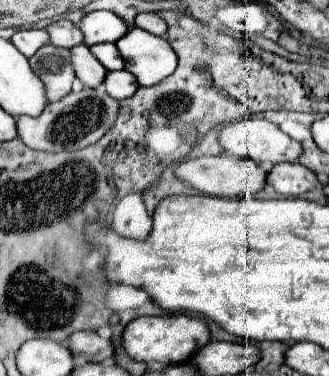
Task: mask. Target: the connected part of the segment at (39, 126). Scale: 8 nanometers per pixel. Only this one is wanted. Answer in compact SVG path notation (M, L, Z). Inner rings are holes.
M82 88L80 92L70 92L58 102L48 102L44 112L36 118L18 116L16 128L18 138L32 150L44 152L62 152L62 150L80 150L98 142L104 132L114 124L118 116L118 102L100 88Z

